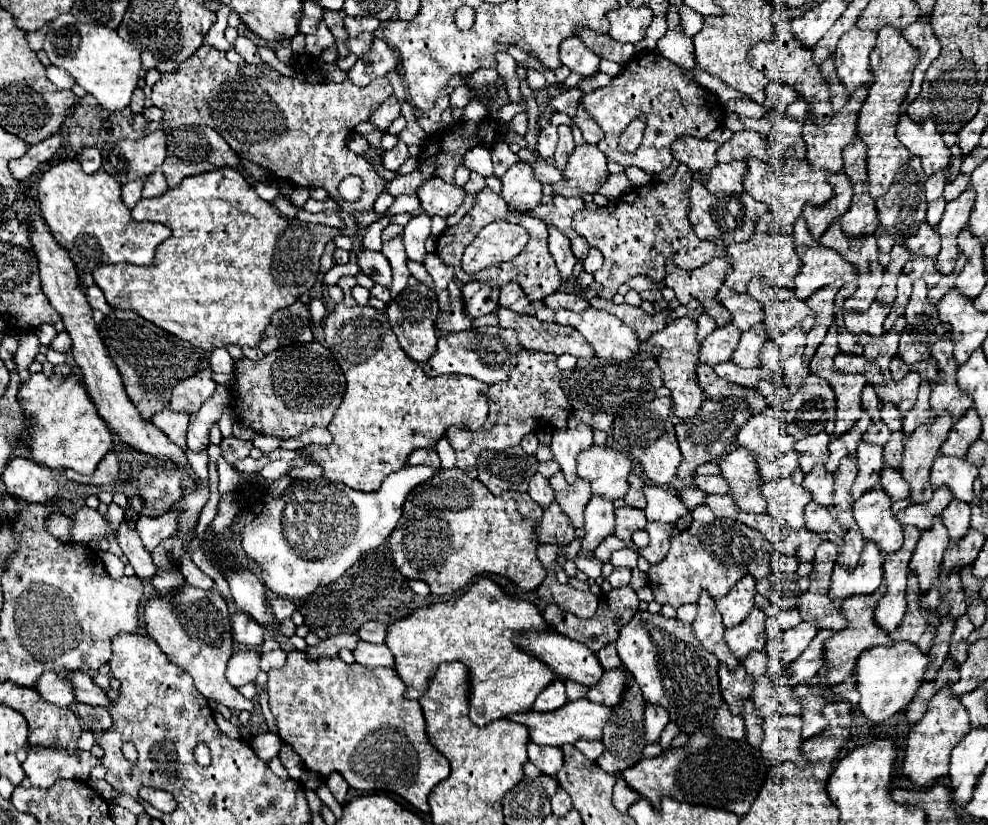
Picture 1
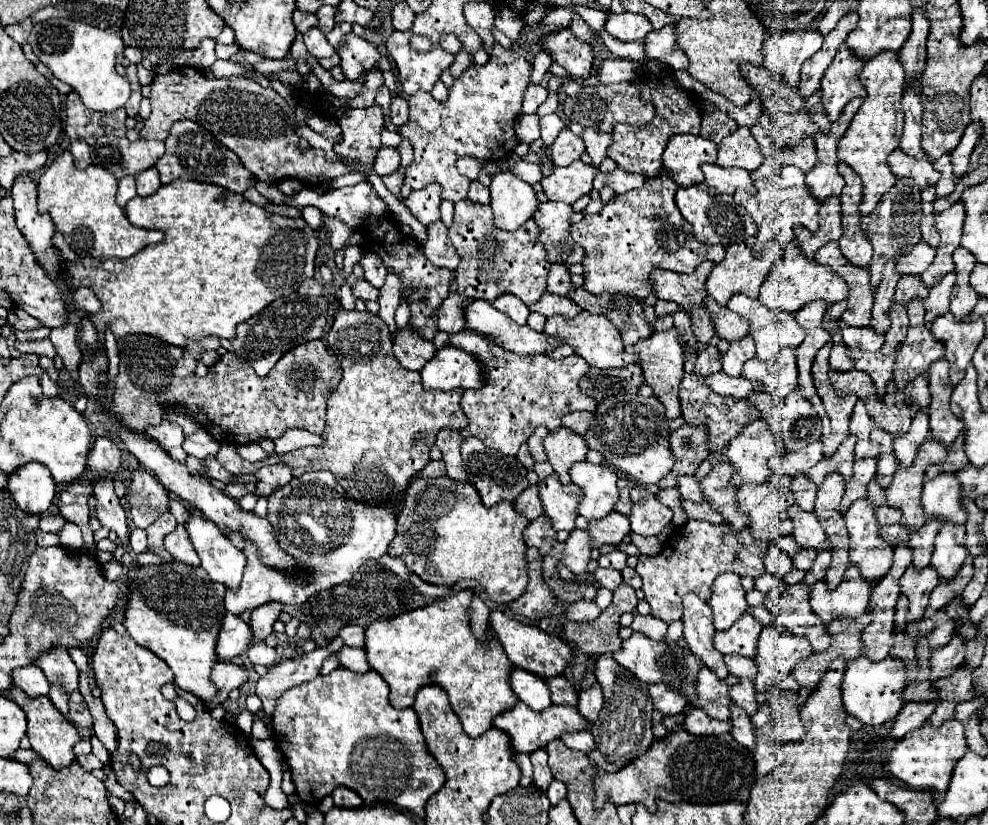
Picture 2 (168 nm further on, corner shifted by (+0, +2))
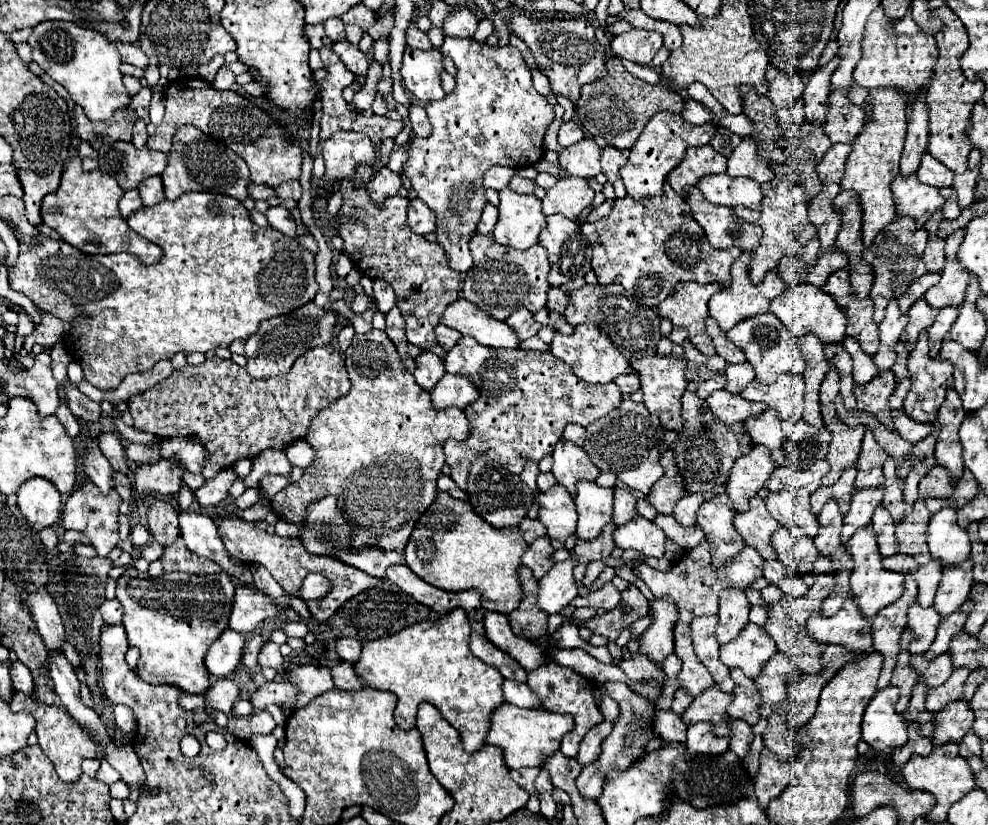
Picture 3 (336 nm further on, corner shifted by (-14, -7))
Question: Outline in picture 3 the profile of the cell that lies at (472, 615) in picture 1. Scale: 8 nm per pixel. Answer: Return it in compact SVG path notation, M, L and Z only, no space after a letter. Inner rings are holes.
M457 608L433 622L417 622L391 636L365 640L355 668L359 668L365 688L387 690L397 696L395 724L401 730L411 730L415 726L417 706L421 702L429 702L453 728L457 728L463 750L475 752L485 744L491 712L503 704L503 676L497 668L491 668L471 656L467 644L469 622L465 612Z

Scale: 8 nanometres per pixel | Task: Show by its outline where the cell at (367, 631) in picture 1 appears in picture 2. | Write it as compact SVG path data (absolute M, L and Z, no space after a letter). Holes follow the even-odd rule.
M347 625L339 631L339 637L349 647L363 647L365 645L365 629L361 625Z

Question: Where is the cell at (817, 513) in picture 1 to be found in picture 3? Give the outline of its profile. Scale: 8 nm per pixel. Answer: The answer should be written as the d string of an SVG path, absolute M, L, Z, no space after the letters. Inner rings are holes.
M777 528L771 536L771 546L775 546L777 558L783 562L789 576L809 574L819 552L811 538L801 536L799 528Z

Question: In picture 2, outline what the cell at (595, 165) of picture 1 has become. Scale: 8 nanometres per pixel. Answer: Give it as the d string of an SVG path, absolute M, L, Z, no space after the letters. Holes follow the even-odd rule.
M581 159L567 167L555 167L551 175L543 177L541 185L551 201L563 201L563 203L573 203L581 195L591 193L593 189L593 177L597 173L597 167L585 165Z

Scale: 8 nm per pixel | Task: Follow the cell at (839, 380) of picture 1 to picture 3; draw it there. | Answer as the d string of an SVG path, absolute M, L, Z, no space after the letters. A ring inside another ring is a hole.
M827 404L827 406L821 406L821 416L823 416L823 424L825 428L831 432L831 440L829 440L829 452L825 456L825 460L829 462L831 470L829 474L823 478L821 486L823 484L835 484L839 480L839 476L855 466L857 462L857 456L859 456L859 450L861 450L861 440L863 440L863 434L867 428L863 426L847 426L843 424L837 414L835 414L835 408L833 404Z

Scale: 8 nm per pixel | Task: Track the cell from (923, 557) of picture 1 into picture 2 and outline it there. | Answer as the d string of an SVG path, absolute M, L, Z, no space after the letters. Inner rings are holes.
M909 565L899 581L901 585L901 593L905 597L909 597L909 613L907 613L907 621L915 621L923 617L923 611L927 607L929 601L929 593L933 591L933 587L939 583L937 579L937 571L933 571L933 567L923 567L921 571L917 571L917 567Z

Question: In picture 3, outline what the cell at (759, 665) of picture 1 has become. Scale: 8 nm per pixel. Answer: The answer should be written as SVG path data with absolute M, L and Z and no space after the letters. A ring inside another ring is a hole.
M739 668L731 670L731 678L735 682L733 690L733 702L727 708L727 718L739 718L753 726L759 720L759 692L755 690L755 684L751 678L747 678Z

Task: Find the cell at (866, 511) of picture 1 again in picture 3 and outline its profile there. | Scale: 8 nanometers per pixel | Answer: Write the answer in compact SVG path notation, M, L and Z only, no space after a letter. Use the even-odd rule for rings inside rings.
M871 526L867 528L859 528L859 532L855 532L855 536L847 542L849 544L849 554L853 558L853 570L851 570L851 594L855 596L855 600L859 600L859 610L863 612L865 618L873 618L881 608L889 606L891 602L895 602L901 594L903 594L903 580L905 576L899 572L887 572L881 566L881 556L879 556L879 546L875 542L875 534L871 530Z

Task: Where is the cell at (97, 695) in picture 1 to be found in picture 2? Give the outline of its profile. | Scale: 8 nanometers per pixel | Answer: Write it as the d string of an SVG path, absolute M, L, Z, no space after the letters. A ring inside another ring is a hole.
M53 649L37 657L35 665L41 667L47 679L51 683L57 683L57 687L61 687L67 695L79 689L79 669L75 667L75 663L71 661L65 649Z

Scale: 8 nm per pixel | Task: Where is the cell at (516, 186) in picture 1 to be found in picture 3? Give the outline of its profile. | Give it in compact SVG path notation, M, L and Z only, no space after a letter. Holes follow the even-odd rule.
M509 188L501 190L499 198L499 220L493 230L495 242L517 250L531 248L539 240L539 232L545 228L539 198L533 194L521 196Z

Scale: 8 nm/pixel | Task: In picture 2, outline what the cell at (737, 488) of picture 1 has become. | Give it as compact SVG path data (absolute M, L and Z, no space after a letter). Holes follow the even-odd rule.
M721 461L717 463L707 477L701 479L701 489L705 499L713 503L713 507L729 521L737 531L747 527L745 515L737 511L737 487L729 487L729 479L733 477L733 463Z

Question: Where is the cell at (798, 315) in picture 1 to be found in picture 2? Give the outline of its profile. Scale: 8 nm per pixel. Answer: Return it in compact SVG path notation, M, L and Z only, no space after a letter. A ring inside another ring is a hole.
M733 295L727 303L729 309L737 311L739 315L747 317L751 321L751 331L757 347L757 357L763 361L771 361L781 349L793 345L801 345L805 339L805 331L797 327L795 313L769 311L759 299L749 299L747 295Z

